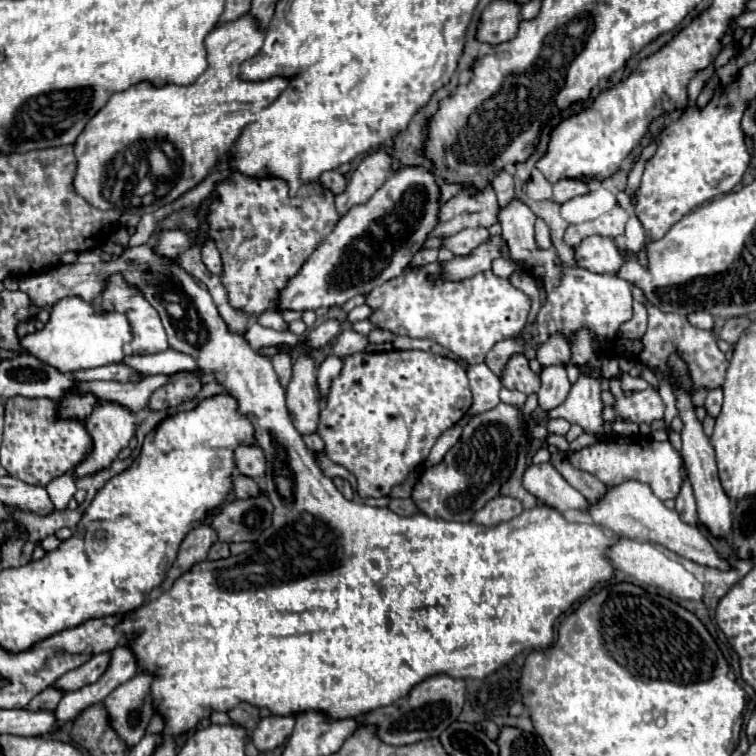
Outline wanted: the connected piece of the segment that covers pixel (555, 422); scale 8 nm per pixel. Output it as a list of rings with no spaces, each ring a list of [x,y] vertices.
[[[552,419],[552,421],[548,421],[546,423],[546,429],[548,429],[548,433],[556,433],[556,435],[566,435],[568,433],[568,421],[564,421],[564,419]]]

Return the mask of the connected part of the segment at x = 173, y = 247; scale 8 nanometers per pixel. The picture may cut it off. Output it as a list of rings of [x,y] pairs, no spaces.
[[[160,231],[156,235],[156,239],[158,239],[158,245],[154,247],[156,253],[160,253],[164,257],[170,257],[170,259],[178,259],[178,255],[182,251],[186,251],[192,243],[186,237],[186,233],[182,233],[182,231]]]

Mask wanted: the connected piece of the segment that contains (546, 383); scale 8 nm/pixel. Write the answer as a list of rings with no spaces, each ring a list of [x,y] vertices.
[[[550,365],[544,367],[540,373],[540,391],[538,391],[538,403],[544,411],[554,409],[560,405],[570,389],[570,381],[566,375],[566,365]]]

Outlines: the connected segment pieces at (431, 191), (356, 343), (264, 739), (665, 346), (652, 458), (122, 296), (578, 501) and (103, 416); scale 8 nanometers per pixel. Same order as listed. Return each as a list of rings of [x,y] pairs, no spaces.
[[[428,165],[400,167],[362,205],[354,205],[326,241],[308,257],[300,273],[280,293],[280,309],[316,311],[318,307],[344,305],[354,295],[366,295],[374,287],[398,277],[412,257],[424,249],[424,241],[436,227],[440,213],[440,181]]]
[[[346,329],[346,331],[342,331],[336,337],[330,353],[336,355],[336,357],[340,357],[340,359],[346,359],[346,357],[350,357],[350,355],[354,355],[358,351],[364,351],[366,345],[368,345],[368,339],[364,335],[358,335],[356,331]]]
[[[270,715],[258,723],[258,727],[252,733],[252,743],[258,751],[276,749],[282,745],[296,723],[296,715]]]
[[[656,306],[648,308],[648,325],[645,335],[642,337],[643,350],[638,357],[640,363],[648,365],[648,367],[660,367],[668,373],[668,355],[672,351],[678,351],[690,367],[690,377],[694,381],[696,387],[720,387],[724,383],[724,373],[728,369],[728,361],[724,357],[724,353],[718,349],[716,339],[710,331],[704,329],[696,329],[694,325],[688,323],[686,317],[680,317],[676,313],[664,313]]]
[[[636,437],[636,441],[634,439],[630,439],[630,441],[626,441],[626,439],[600,441],[592,447],[572,453],[570,461],[574,467],[592,473],[604,485],[618,485],[620,481],[626,481],[626,479],[642,481],[642,483],[650,485],[654,495],[662,501],[676,497],[676,493],[680,491],[680,481],[682,481],[682,473],[684,473],[682,459],[672,449],[672,445],[668,441],[660,443],[660,441],[652,441],[648,437]]]
[[[122,277],[108,279],[108,285],[96,305],[104,305],[104,309],[116,309],[118,313],[124,313],[130,319],[134,339],[128,345],[124,345],[126,355],[150,355],[150,353],[160,353],[160,351],[168,349],[166,331],[162,327],[162,321],[160,321],[156,309],[152,309],[152,305],[148,305],[148,301],[144,301],[144,297],[140,297],[138,289],[132,289],[130,285],[126,285],[126,281]]]
[[[550,463],[528,465],[522,475],[522,485],[538,501],[552,505],[562,513],[568,509],[586,511],[588,507],[586,497],[572,489],[572,485],[568,485],[568,481],[564,481],[564,477]]]
[[[112,401],[98,403],[92,415],[86,419],[86,425],[88,431],[92,433],[94,449],[92,449],[92,457],[88,457],[84,465],[78,465],[74,469],[78,477],[92,475],[100,469],[110,467],[110,463],[120,453],[120,449],[128,447],[130,439],[138,431],[136,413]]]

